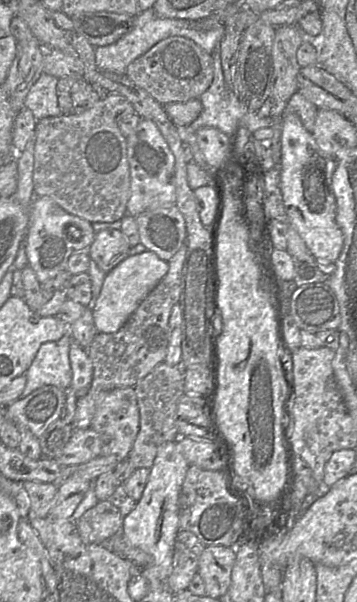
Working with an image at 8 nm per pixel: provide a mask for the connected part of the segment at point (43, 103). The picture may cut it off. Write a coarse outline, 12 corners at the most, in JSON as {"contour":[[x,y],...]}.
{"contour":[[42,73],[24,107],[37,121],[61,115],[56,77]]}

